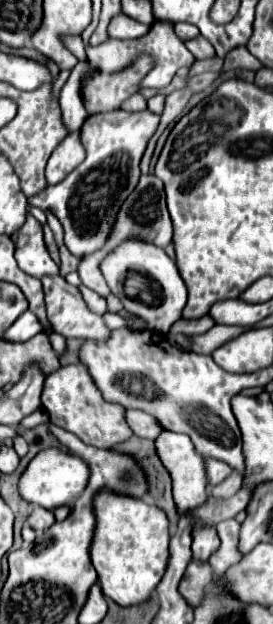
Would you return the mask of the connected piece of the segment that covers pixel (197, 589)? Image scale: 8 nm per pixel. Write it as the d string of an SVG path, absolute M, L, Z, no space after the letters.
M190 560L180 582L180 594L190 606L196 606L196 602L200 602L200 598L204 596L208 582L212 582L212 568L206 562Z

